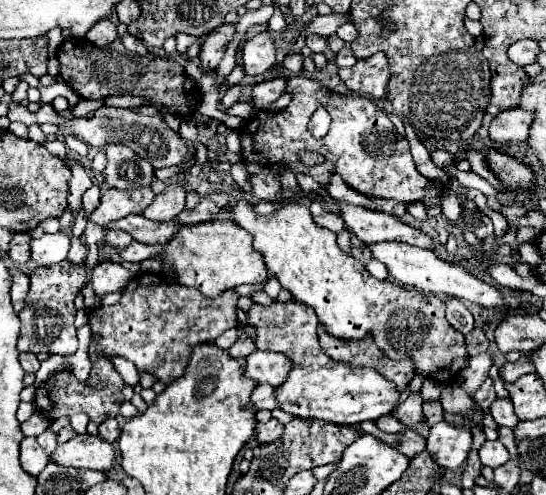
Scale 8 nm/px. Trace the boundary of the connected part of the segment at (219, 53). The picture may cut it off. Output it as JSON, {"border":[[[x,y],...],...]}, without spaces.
{"border":[[[223,23],[221,27],[217,27],[215,31],[211,31],[211,33],[205,37],[205,41],[203,41],[203,45],[201,45],[201,53],[199,53],[201,67],[203,67],[205,71],[215,69],[215,67],[219,65],[219,61],[221,61],[221,57],[223,57],[223,53],[225,53],[225,47],[227,47],[227,43],[233,39],[233,35],[235,35],[235,27]]]}

